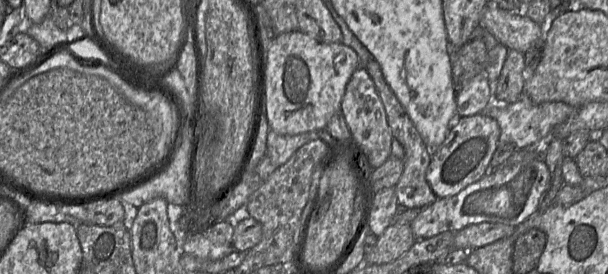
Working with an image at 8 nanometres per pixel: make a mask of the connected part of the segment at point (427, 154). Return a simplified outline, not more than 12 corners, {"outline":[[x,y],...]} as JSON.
{"outline":[[372,58],[365,69],[405,151],[394,187],[398,203],[424,208],[438,199],[426,180],[432,151]]}

